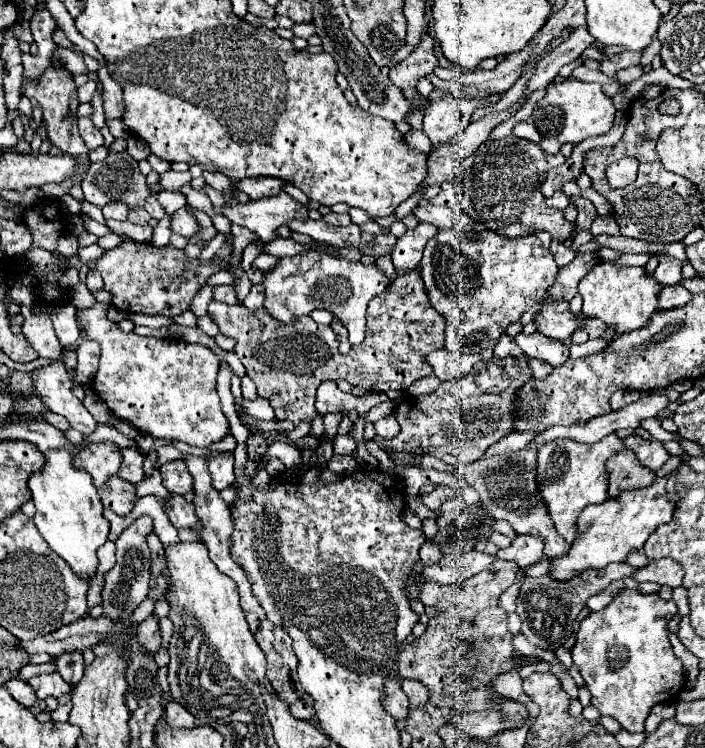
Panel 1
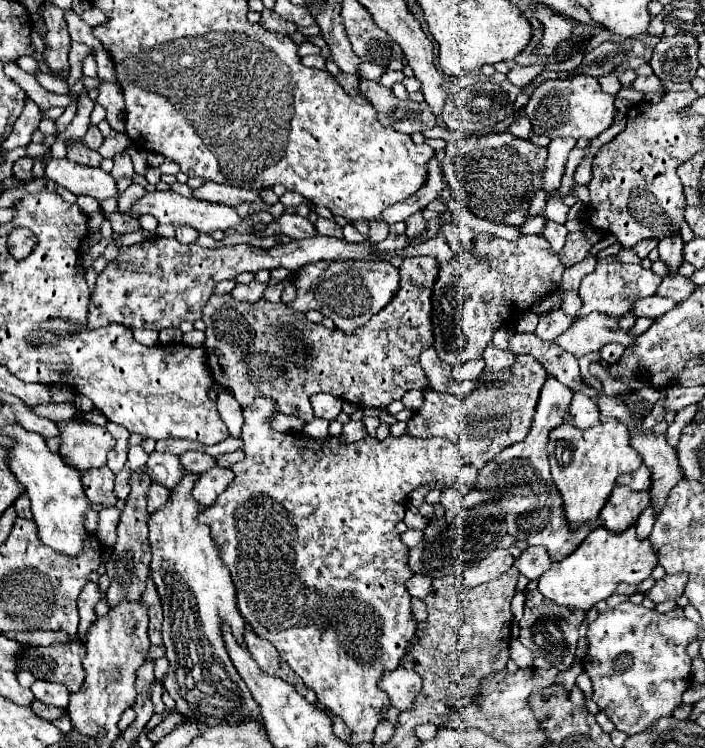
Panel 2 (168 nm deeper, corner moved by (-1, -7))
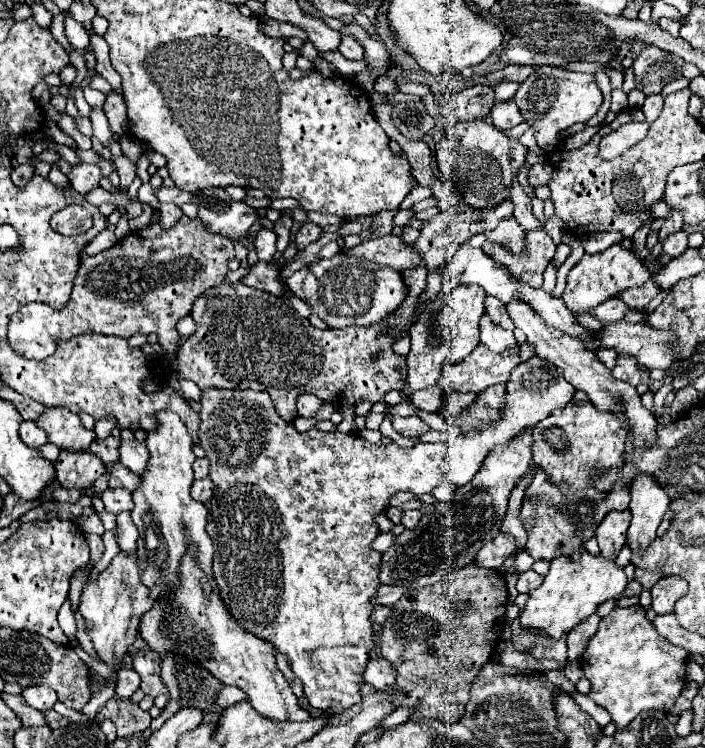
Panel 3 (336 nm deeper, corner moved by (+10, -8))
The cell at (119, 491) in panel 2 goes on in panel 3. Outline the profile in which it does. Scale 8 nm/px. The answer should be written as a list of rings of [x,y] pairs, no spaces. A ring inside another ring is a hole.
[[[108,488],[102,492],[100,500],[104,502],[106,510],[112,514],[118,514],[122,510],[132,510],[132,494],[126,488]]]

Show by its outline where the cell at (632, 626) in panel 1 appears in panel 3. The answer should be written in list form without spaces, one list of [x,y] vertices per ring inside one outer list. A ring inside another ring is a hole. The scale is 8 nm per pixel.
[[[640,604],[630,608],[616,606],[600,620],[596,634],[582,654],[582,670],[592,684],[586,696],[610,712],[618,730],[626,728],[642,710],[668,712],[674,706],[686,684],[686,658],[688,652],[684,648],[664,640],[652,628]]]

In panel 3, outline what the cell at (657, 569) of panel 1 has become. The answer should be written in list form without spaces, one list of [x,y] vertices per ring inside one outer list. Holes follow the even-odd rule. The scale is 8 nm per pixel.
[[[664,576],[660,578],[652,592],[652,608],[658,614],[668,614],[674,610],[674,604],[680,596],[684,596],[684,592],[688,592],[688,582],[680,576]]]

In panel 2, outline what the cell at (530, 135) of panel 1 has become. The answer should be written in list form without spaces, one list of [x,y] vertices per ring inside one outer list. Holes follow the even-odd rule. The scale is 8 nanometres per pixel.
[[[519,115],[519,117],[515,117],[515,121],[507,127],[507,131],[509,131],[511,135],[515,135],[515,137],[529,139],[529,135],[531,135],[531,123],[529,123],[529,119],[527,119],[525,115]]]

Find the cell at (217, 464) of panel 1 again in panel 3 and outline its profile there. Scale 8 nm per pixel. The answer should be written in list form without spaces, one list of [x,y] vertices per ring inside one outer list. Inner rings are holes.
[[[202,478],[202,480],[194,480],[192,486],[192,498],[196,502],[206,502],[212,496],[212,480],[210,478]]]

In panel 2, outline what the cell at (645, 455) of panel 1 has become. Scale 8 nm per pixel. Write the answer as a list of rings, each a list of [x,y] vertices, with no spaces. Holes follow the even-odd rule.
[[[639,467],[639,471],[635,473],[627,473],[627,475],[619,475],[617,485],[625,485],[625,487],[633,487],[633,491],[647,491],[647,487],[651,485],[651,471],[647,471],[647,467]]]

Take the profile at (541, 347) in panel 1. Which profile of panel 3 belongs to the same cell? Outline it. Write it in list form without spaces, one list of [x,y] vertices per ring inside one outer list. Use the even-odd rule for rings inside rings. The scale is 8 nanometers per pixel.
[[[484,314],[482,320],[480,320],[480,342],[486,344],[496,354],[500,354],[500,352],[504,352],[508,348],[518,348],[518,342],[516,342],[514,334],[502,330],[496,324],[492,324],[488,314]]]

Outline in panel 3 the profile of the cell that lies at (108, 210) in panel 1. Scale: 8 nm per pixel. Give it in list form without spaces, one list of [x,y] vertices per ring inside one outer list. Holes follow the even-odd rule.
[[[114,156],[114,164],[116,164],[116,172],[120,174],[120,190],[128,190],[128,186],[136,178],[136,164],[132,164],[126,156],[120,158]]]

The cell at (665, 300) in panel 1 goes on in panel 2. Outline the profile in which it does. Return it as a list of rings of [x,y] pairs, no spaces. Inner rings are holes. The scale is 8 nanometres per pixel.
[[[645,297],[645,299],[637,299],[631,307],[631,313],[635,317],[651,317],[657,319],[659,315],[665,315],[667,311],[671,311],[671,307],[675,307],[673,299],[667,297]]]

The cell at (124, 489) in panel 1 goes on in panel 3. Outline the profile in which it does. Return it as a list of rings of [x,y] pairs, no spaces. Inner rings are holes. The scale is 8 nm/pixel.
[[[60,452],[58,460],[54,462],[56,480],[64,488],[86,490],[92,488],[96,478],[106,472],[106,466],[98,456],[92,452]]]

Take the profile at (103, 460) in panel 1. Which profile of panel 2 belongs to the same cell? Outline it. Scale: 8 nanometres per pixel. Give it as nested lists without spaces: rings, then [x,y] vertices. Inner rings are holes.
[[[77,411],[71,419],[57,423],[61,439],[61,457],[75,469],[107,465],[107,453],[113,449],[115,439],[105,427],[83,423],[79,415],[81,413]]]

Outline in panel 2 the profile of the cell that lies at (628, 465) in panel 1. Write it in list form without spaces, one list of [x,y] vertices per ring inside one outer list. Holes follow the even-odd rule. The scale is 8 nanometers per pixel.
[[[615,487],[599,519],[603,527],[607,527],[607,531],[621,533],[637,523],[639,515],[643,513],[645,507],[649,507],[649,503],[651,503],[651,497],[647,495],[647,491],[637,493],[637,491],[631,491],[629,487]]]

